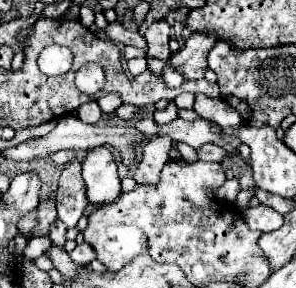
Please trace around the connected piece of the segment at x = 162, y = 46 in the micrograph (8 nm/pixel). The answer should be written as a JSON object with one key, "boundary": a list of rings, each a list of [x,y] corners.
{"boundary":[[[163,20],[159,22],[153,22],[147,32],[145,32],[145,40],[149,44],[149,56],[153,58],[161,58],[161,60],[167,60],[171,56],[169,52],[169,32],[171,32],[171,26]]]}

